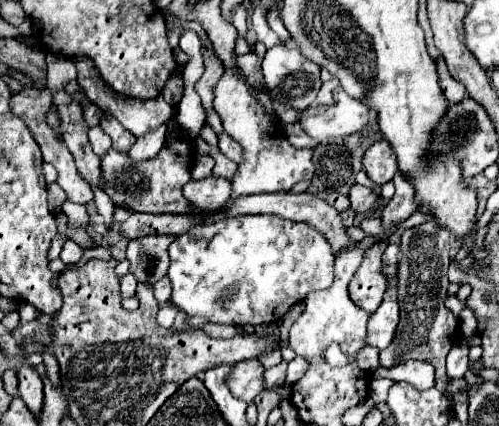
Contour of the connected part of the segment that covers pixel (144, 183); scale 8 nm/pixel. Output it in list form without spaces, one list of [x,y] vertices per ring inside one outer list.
[[[170,133],[166,137],[166,145],[158,151],[158,157],[152,157],[150,161],[130,161],[128,153],[118,153],[116,149],[110,149],[100,163],[102,169],[102,185],[98,185],[114,203],[114,207],[124,207],[134,213],[170,213],[170,215],[182,215],[182,213],[200,213],[186,201],[182,195],[182,187],[192,179],[192,167],[196,157],[196,145],[194,139],[190,139],[184,133]]]

